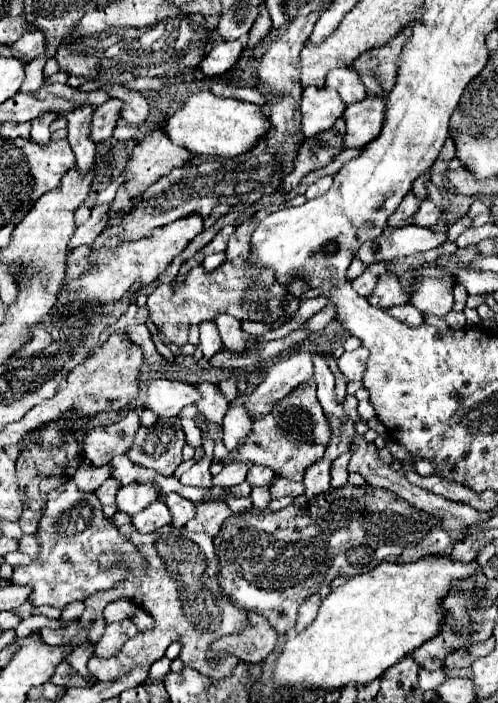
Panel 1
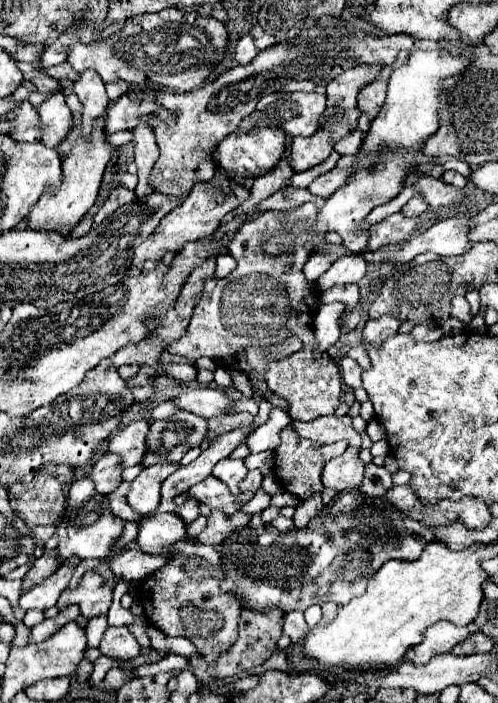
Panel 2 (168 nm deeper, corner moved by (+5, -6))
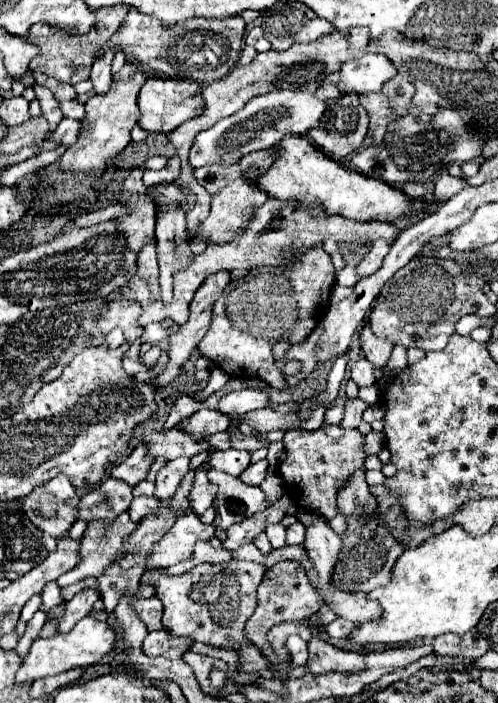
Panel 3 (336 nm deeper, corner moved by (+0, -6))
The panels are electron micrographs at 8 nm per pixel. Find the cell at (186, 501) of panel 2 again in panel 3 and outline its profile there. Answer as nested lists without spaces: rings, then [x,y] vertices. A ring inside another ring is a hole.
[[[198,468],[198,470],[196,470],[194,484],[192,484],[192,492],[190,492],[190,496],[188,496],[188,500],[190,500],[192,508],[194,508],[194,514],[198,514],[198,516],[202,516],[202,514],[206,512],[206,508],[212,506],[214,496],[216,496],[216,492],[218,492],[216,484],[212,484],[212,482],[208,480],[206,472],[208,472],[206,468]]]

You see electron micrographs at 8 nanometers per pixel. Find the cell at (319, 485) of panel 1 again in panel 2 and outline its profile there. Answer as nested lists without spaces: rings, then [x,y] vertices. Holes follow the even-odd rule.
[[[319,492],[311,494],[307,500],[301,500],[301,504],[297,506],[297,512],[295,512],[295,516],[293,516],[295,526],[297,526],[297,528],[307,526],[307,522],[309,522],[313,516],[317,516],[317,514],[321,512],[321,508],[323,508],[323,500],[321,500],[321,494],[319,494]]]

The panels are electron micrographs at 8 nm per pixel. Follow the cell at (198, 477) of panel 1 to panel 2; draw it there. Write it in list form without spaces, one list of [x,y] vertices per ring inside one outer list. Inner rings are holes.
[[[207,476],[203,482],[191,486],[191,488],[189,488],[189,494],[191,494],[193,498],[197,498],[199,502],[207,504],[209,508],[219,508],[219,510],[229,512],[229,514],[231,514],[231,512],[237,512],[247,500],[253,498],[251,492],[239,494],[239,496],[231,496],[229,488],[227,488],[223,482],[215,480],[213,476]]]

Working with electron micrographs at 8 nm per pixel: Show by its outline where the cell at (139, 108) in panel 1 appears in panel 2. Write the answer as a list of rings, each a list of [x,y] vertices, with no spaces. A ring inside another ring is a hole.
[[[137,124],[133,130],[133,144],[135,144],[135,164],[139,168],[137,176],[139,176],[139,184],[135,188],[135,194],[139,198],[145,198],[151,192],[151,188],[147,188],[147,180],[149,180],[149,172],[159,156],[159,148],[155,144],[155,136],[153,130],[147,124]]]

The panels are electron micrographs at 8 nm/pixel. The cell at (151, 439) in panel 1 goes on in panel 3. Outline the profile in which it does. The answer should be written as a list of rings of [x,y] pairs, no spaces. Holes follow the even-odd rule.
[[[198,410],[188,418],[188,424],[182,428],[194,436],[212,436],[216,432],[224,432],[230,426],[230,418],[218,410]]]

